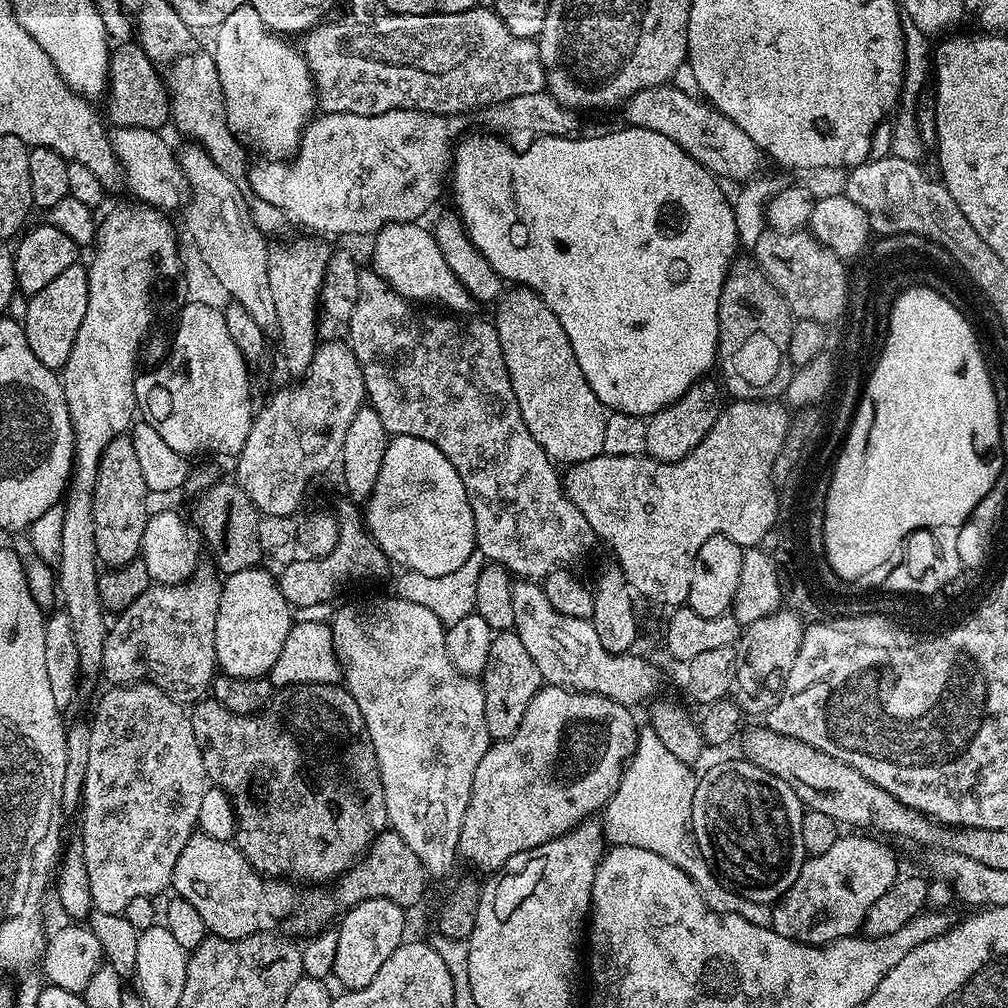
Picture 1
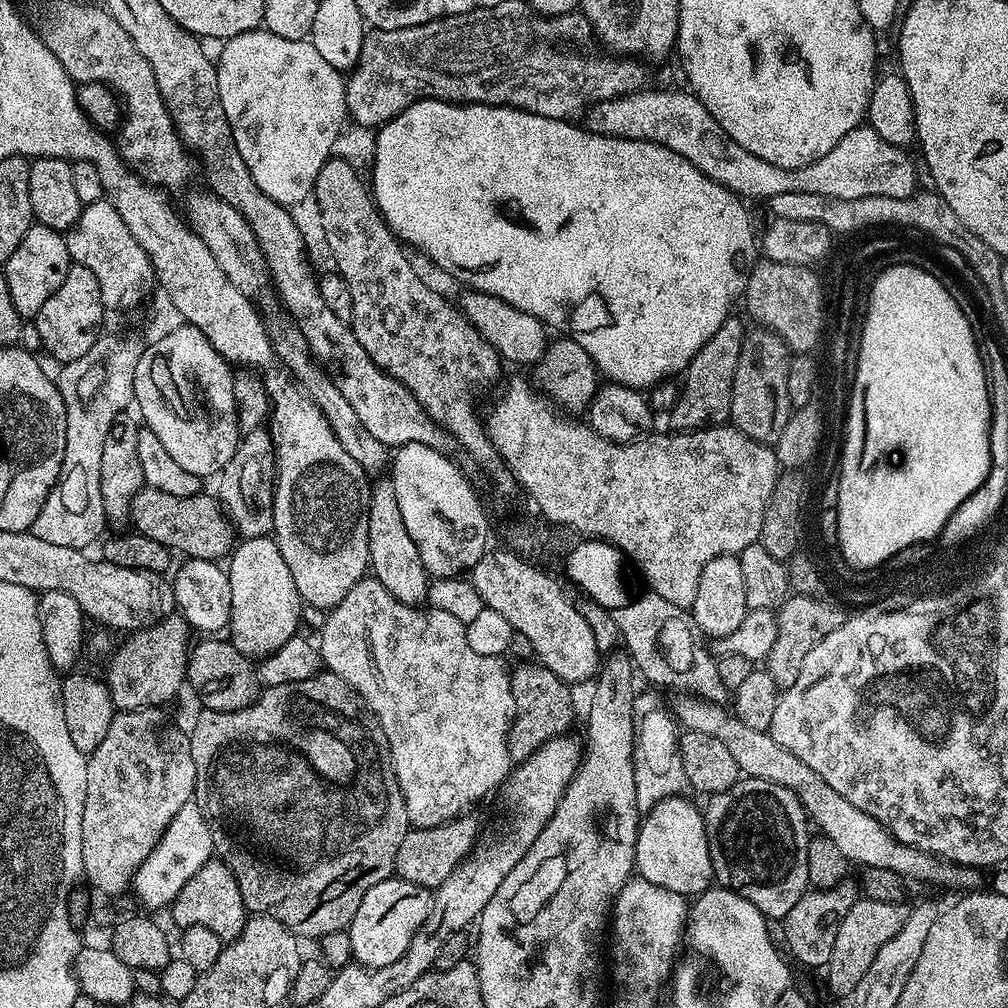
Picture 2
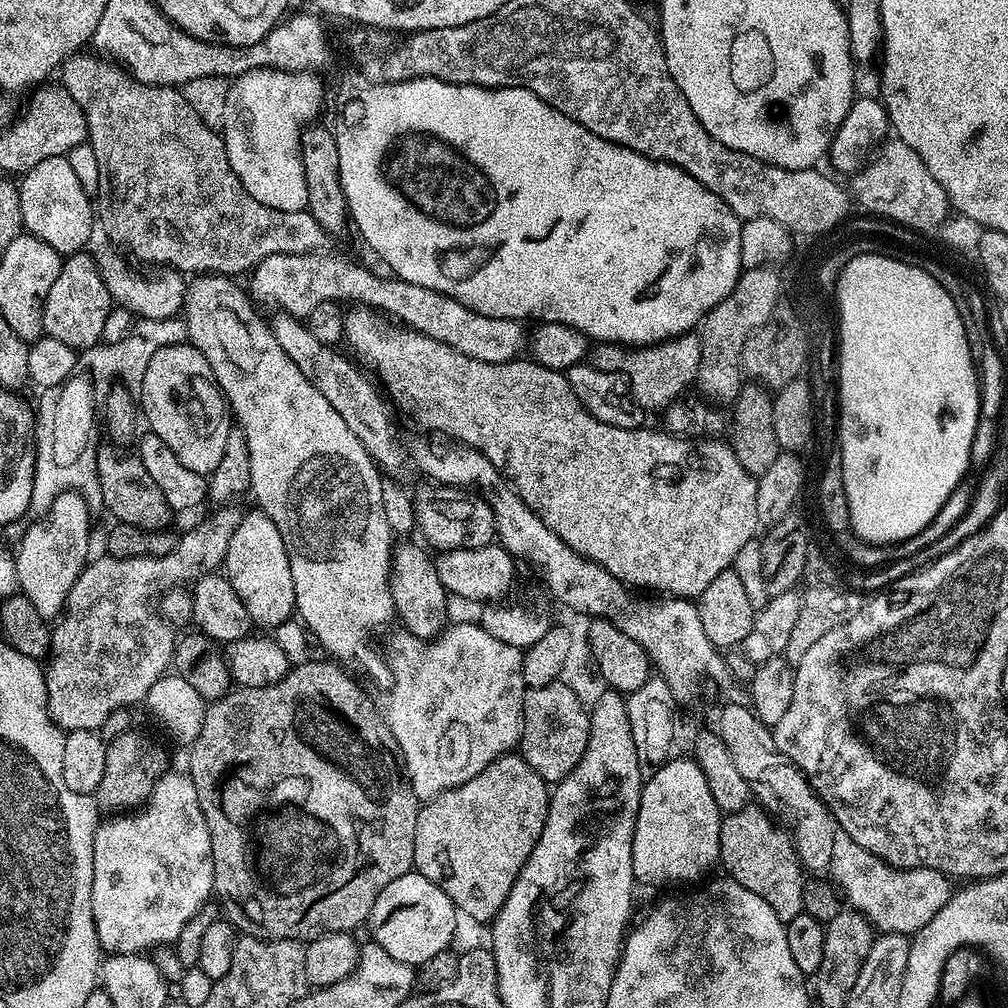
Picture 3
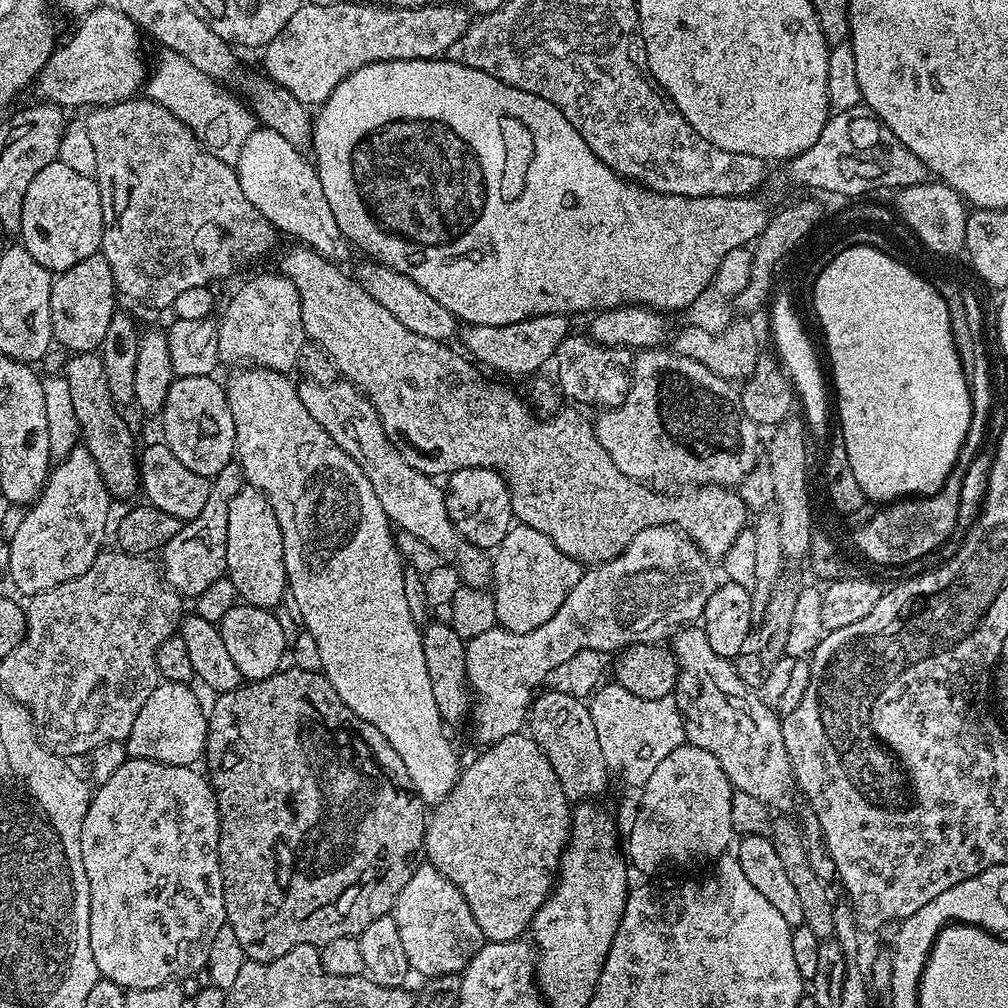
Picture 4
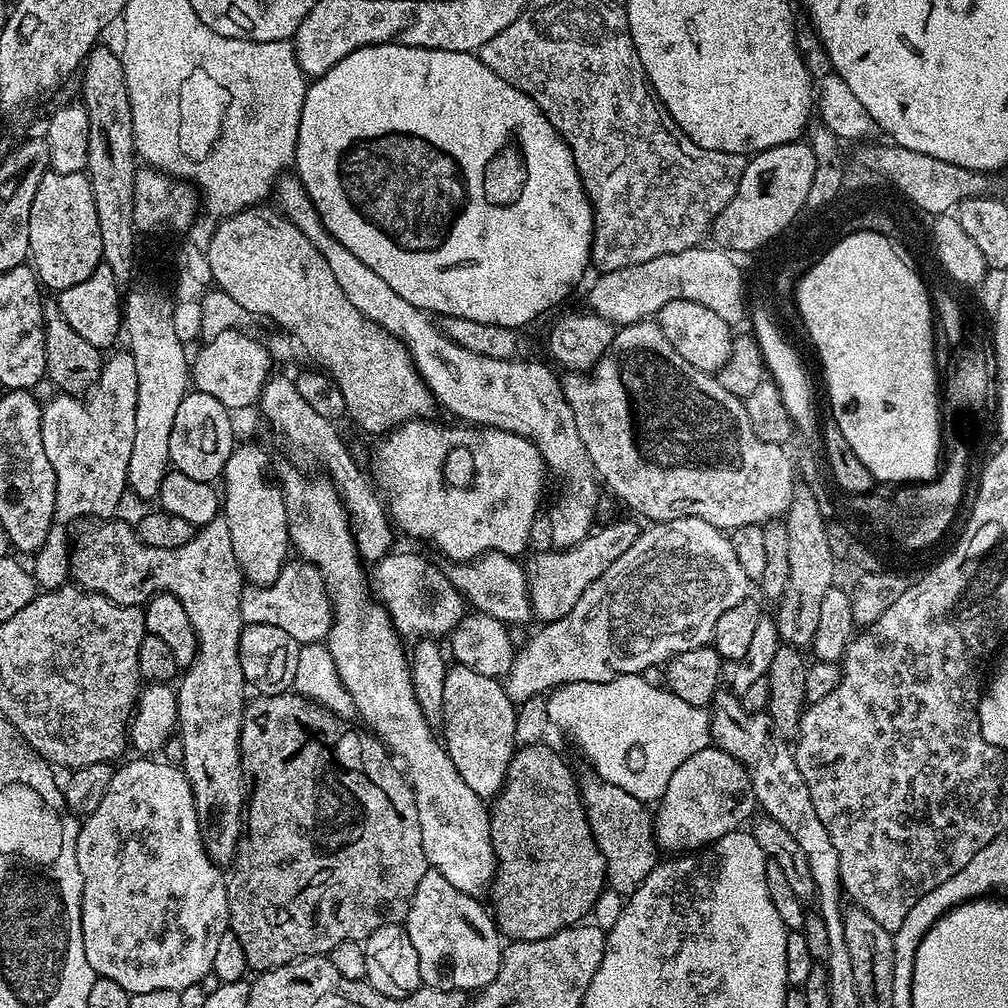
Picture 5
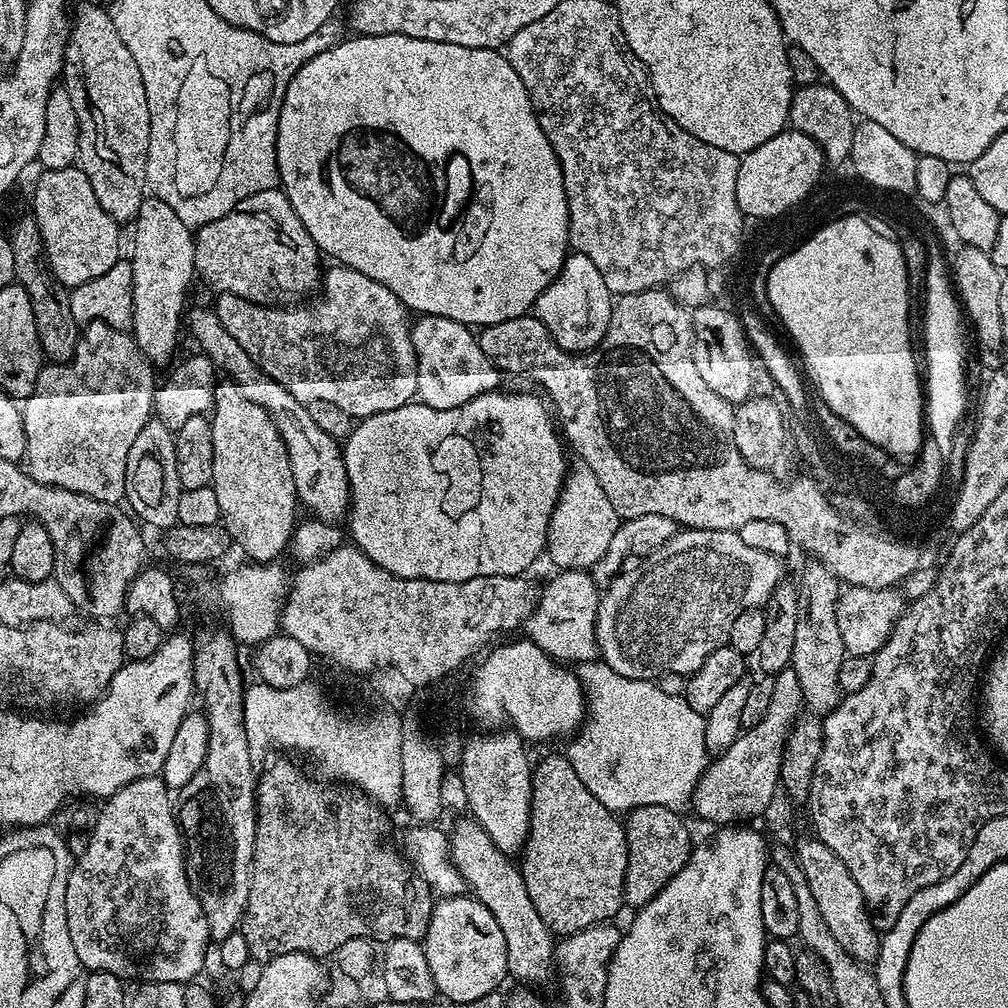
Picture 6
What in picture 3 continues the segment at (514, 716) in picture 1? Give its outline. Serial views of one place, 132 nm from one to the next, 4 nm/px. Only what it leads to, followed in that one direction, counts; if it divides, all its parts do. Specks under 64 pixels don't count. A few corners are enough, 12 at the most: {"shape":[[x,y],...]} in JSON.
{"shape":[[558,679],[525,691],[518,752],[545,784],[586,754],[589,709]]}

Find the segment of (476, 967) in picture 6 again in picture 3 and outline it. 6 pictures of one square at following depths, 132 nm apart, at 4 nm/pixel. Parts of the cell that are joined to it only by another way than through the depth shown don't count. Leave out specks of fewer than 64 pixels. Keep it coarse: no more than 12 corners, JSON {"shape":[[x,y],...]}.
{"shape":[[413,870],[378,894],[371,939],[421,966],[453,947],[458,909]]}

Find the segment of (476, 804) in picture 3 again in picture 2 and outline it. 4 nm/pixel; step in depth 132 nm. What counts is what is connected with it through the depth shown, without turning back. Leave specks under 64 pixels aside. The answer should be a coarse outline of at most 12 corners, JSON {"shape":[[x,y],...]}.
{"shape":[[461,814],[412,828],[395,875],[435,890],[478,843],[480,824]]}

